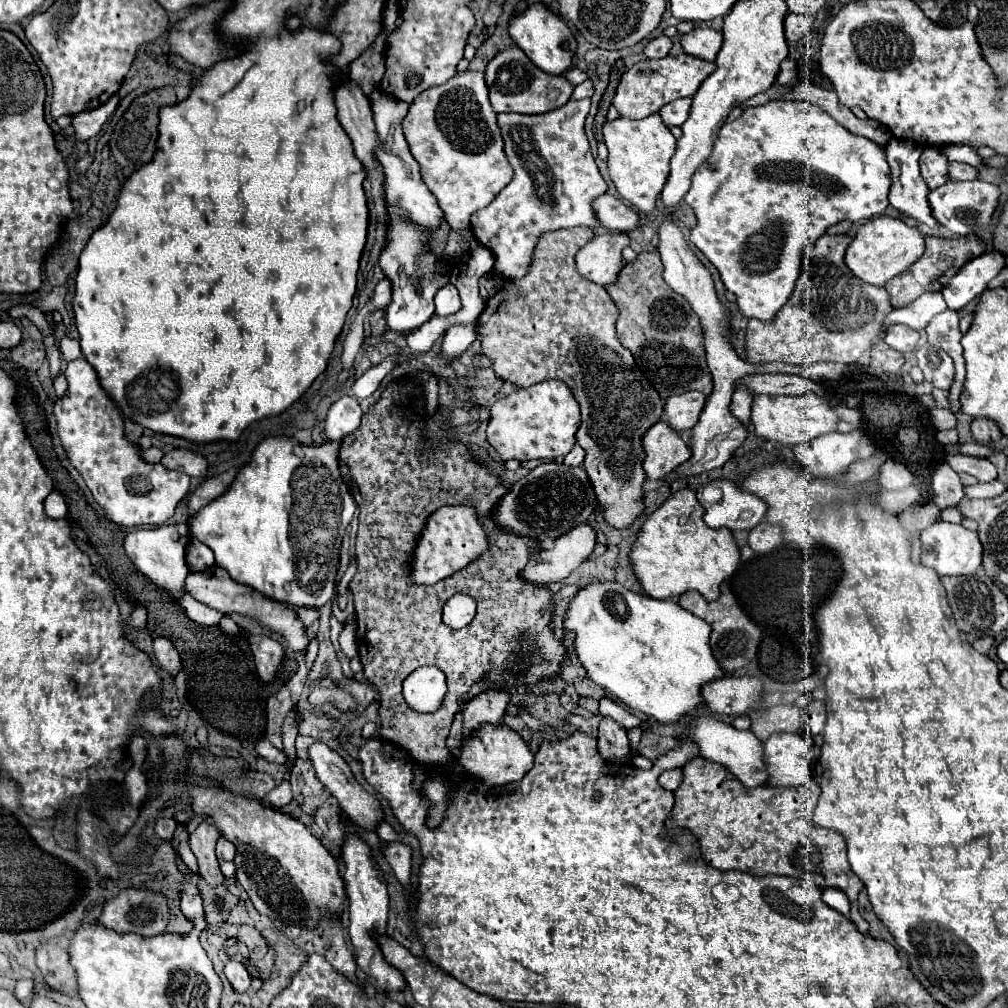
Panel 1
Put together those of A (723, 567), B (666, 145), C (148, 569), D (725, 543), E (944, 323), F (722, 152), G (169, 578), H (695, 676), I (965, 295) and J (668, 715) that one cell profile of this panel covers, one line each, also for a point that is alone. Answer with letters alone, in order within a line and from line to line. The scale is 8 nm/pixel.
A D
B
C G
E
F
H J
I

